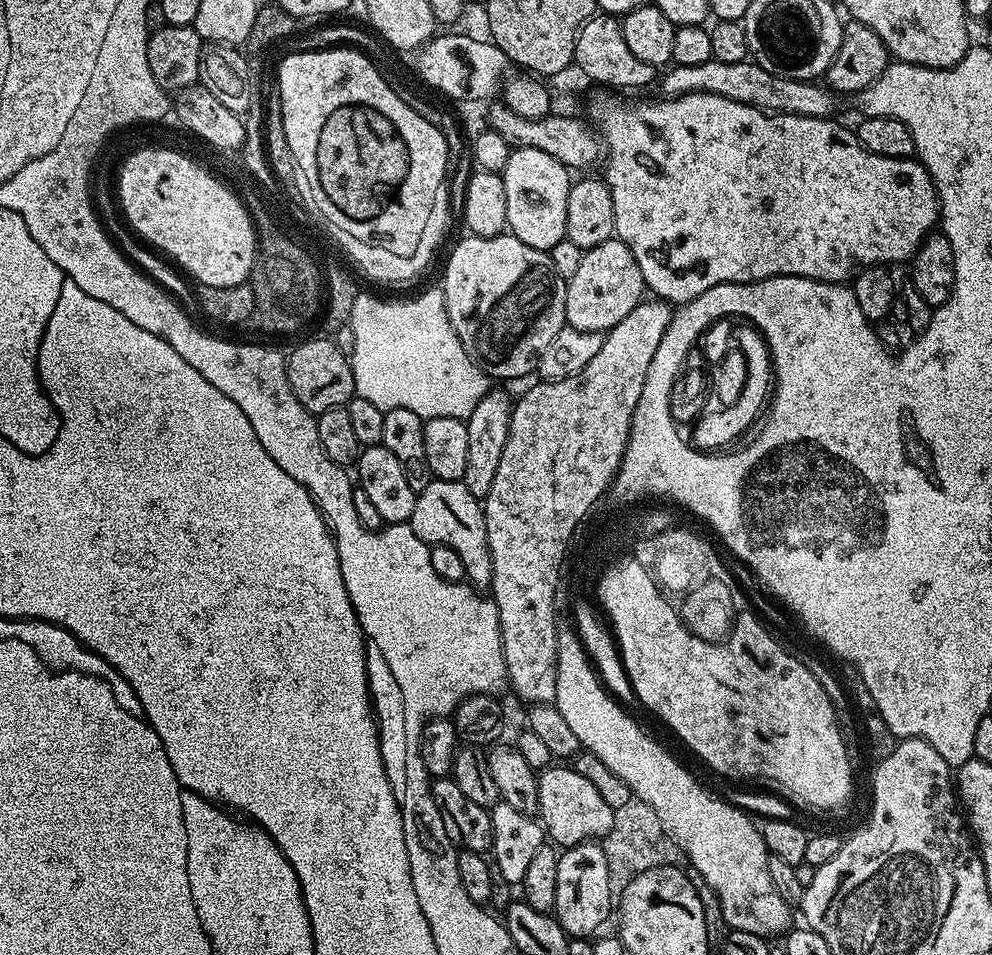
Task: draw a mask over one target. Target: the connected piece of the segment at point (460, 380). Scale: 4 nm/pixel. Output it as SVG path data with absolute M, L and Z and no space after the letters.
M439 287L428 288L413 300L401 304L383 304L376 296L360 294L354 302L349 324L354 330L354 350L350 357L355 380L355 393L368 402L377 402L380 407L414 410L423 421L449 416L467 421L469 414L490 390L489 377L466 354L450 326L446 314L444 294Z

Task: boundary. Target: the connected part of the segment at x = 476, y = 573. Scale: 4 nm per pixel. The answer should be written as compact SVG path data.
M433 478L426 490L416 493L414 514L410 521L414 534L429 546L450 546L458 553L468 571L467 579L473 588L488 590L492 587L493 563L490 562L490 546L486 538L486 518L483 503L470 490L466 490L463 479L444 481Z

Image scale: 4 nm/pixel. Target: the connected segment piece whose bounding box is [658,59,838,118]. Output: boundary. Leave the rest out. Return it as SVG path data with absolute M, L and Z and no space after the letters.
M710 59L702 62L702 66L675 66L668 71L665 71L658 80L659 95L664 98L684 96L688 92L709 92L718 94L722 98L730 98L734 102L762 108L769 114L793 112L799 116L809 116L810 118L822 118L823 116L832 118L837 115L836 100L838 100L838 96L831 88L820 82L791 80L775 76L762 70L762 66L758 66L751 59L742 62L718 62Z

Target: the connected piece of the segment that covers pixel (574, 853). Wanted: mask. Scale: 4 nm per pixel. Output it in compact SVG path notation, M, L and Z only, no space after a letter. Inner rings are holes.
M589 842L563 849L557 862L557 898L554 915L565 934L569 938L592 935L595 937L611 912L613 915L614 893L610 890L610 870L606 866L603 847L599 843Z

